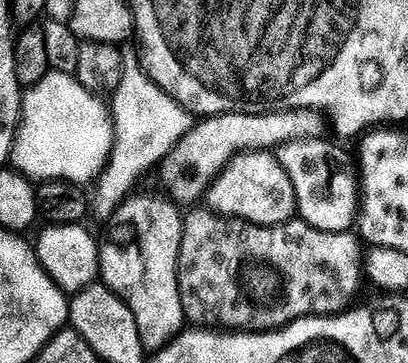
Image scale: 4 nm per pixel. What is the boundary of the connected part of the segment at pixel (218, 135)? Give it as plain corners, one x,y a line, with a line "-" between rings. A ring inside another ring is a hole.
303,111
275,114
217,114
199,121
158,166
164,184
177,203
196,202
205,195
213,179
237,154
268,152
289,139
306,138
321,133
313,115

